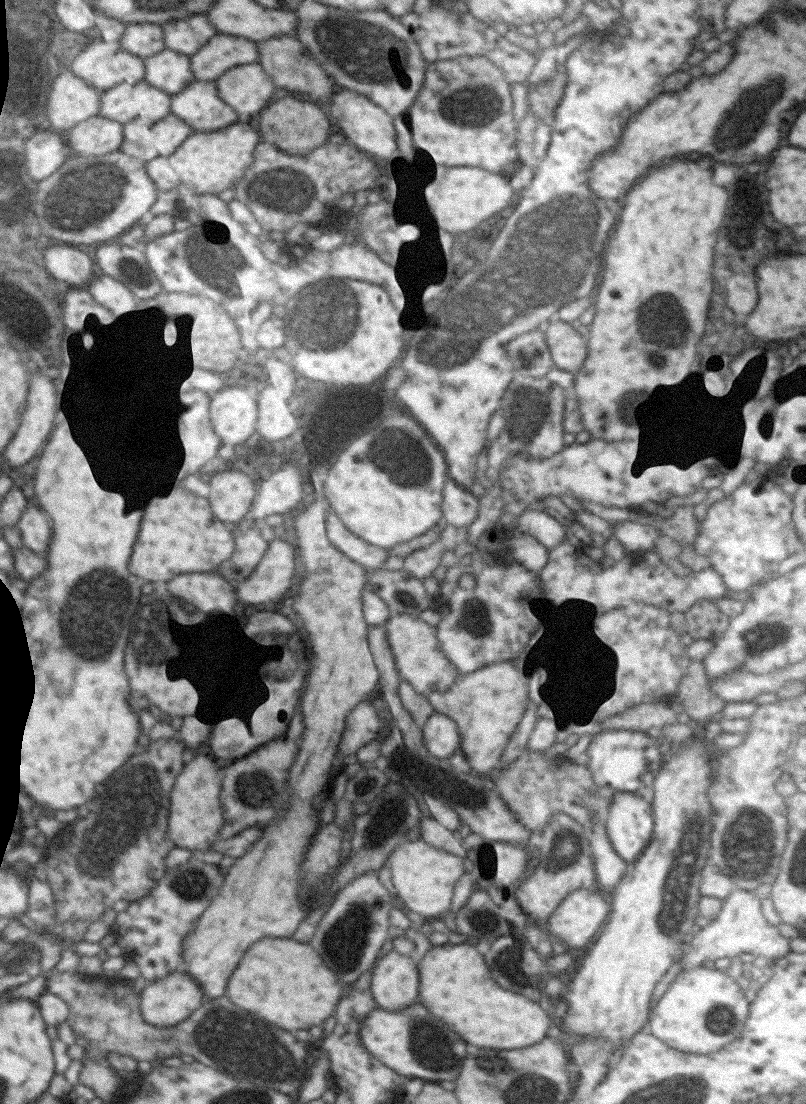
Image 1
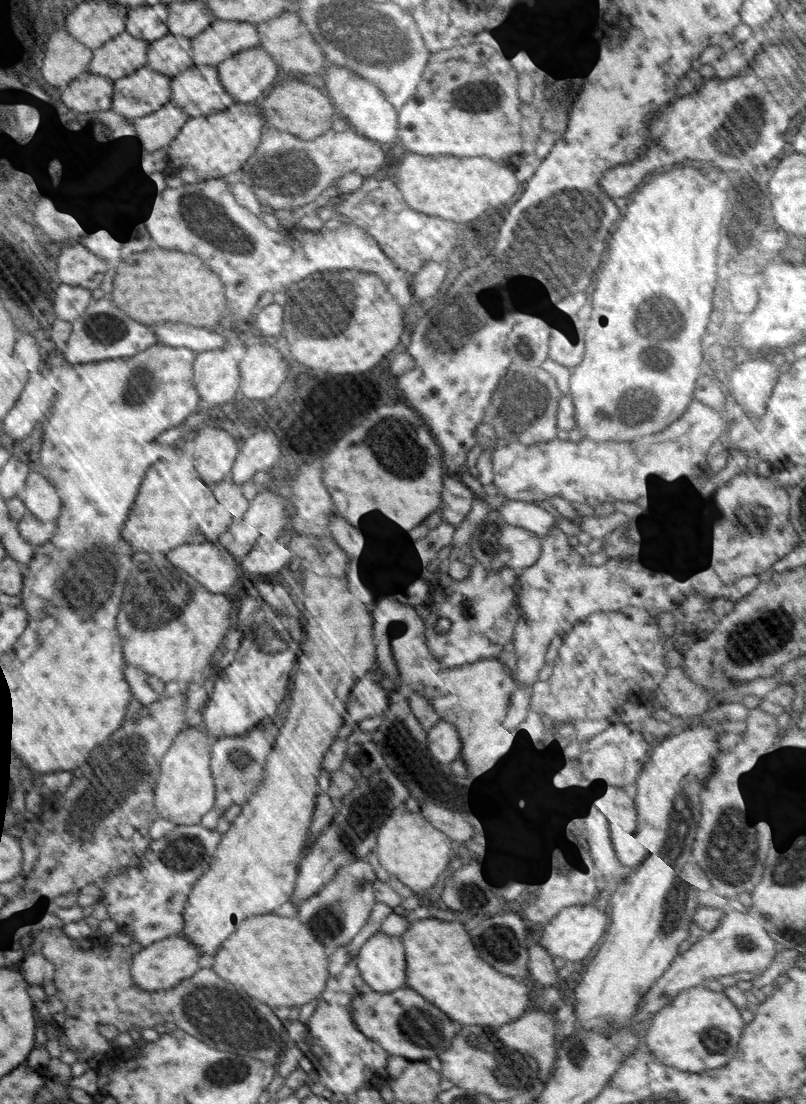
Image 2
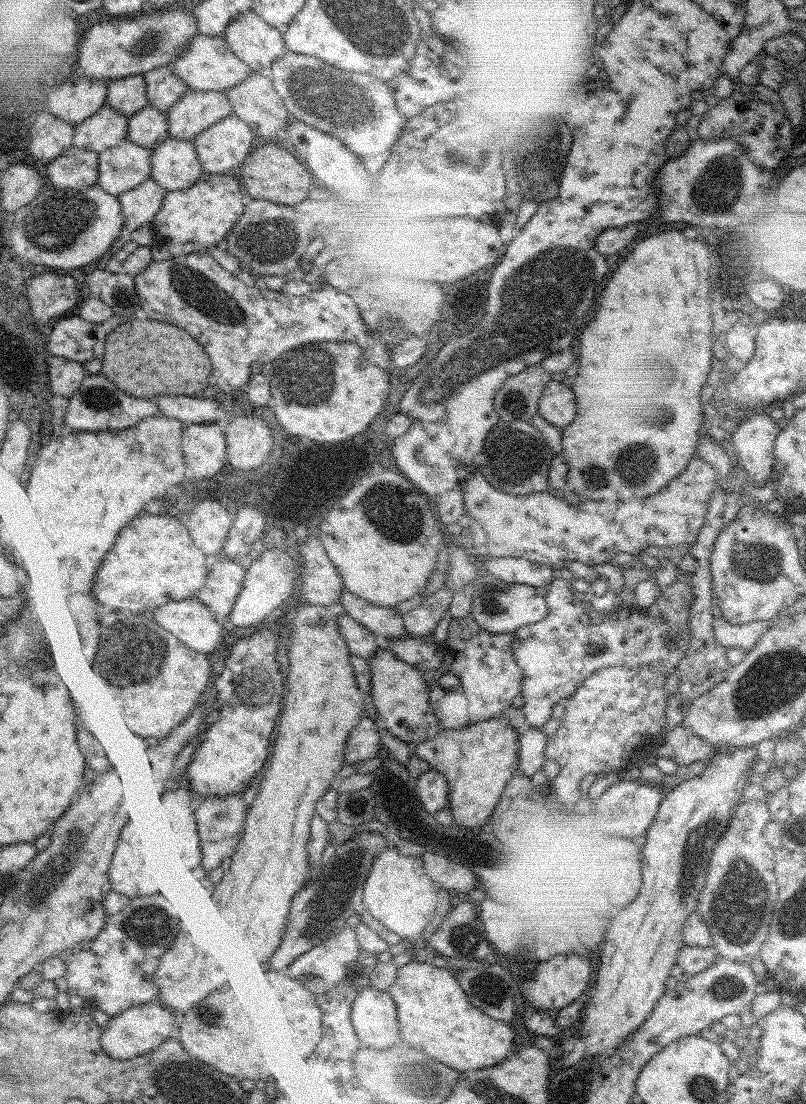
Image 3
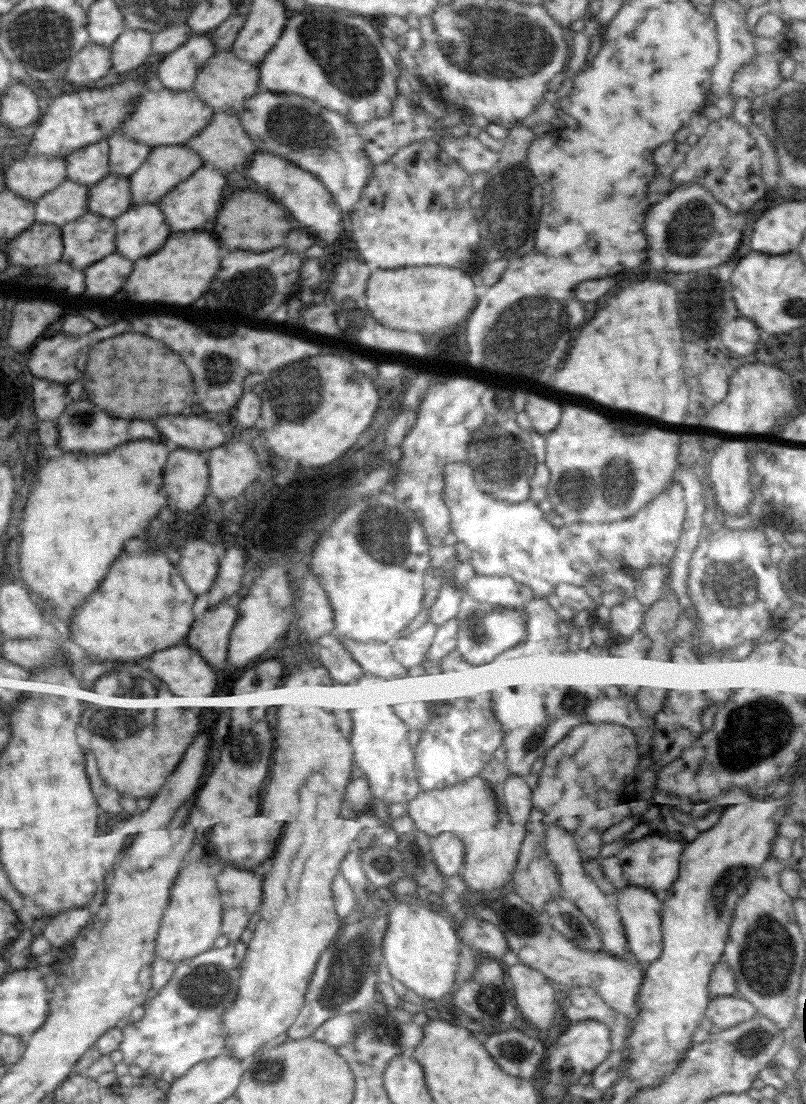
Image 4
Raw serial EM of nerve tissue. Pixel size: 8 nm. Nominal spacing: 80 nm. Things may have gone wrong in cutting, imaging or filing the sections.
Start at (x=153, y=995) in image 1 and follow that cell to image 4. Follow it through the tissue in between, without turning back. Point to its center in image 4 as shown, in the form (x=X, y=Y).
(x=206, y=1085)

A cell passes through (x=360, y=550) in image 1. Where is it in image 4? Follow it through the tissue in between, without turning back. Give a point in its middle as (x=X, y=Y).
(x=375, y=658)

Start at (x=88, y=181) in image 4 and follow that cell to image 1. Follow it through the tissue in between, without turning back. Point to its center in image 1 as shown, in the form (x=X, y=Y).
(x=145, y=40)

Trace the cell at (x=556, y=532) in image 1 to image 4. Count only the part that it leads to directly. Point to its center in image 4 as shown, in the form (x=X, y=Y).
(x=498, y=591)

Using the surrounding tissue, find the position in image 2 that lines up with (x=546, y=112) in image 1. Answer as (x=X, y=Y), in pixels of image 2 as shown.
(x=553, y=106)

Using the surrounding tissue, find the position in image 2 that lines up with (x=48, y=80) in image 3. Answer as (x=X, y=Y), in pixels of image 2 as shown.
(x=59, y=10)

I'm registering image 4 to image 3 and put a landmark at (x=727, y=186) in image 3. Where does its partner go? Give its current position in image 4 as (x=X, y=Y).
(x=702, y=225)

